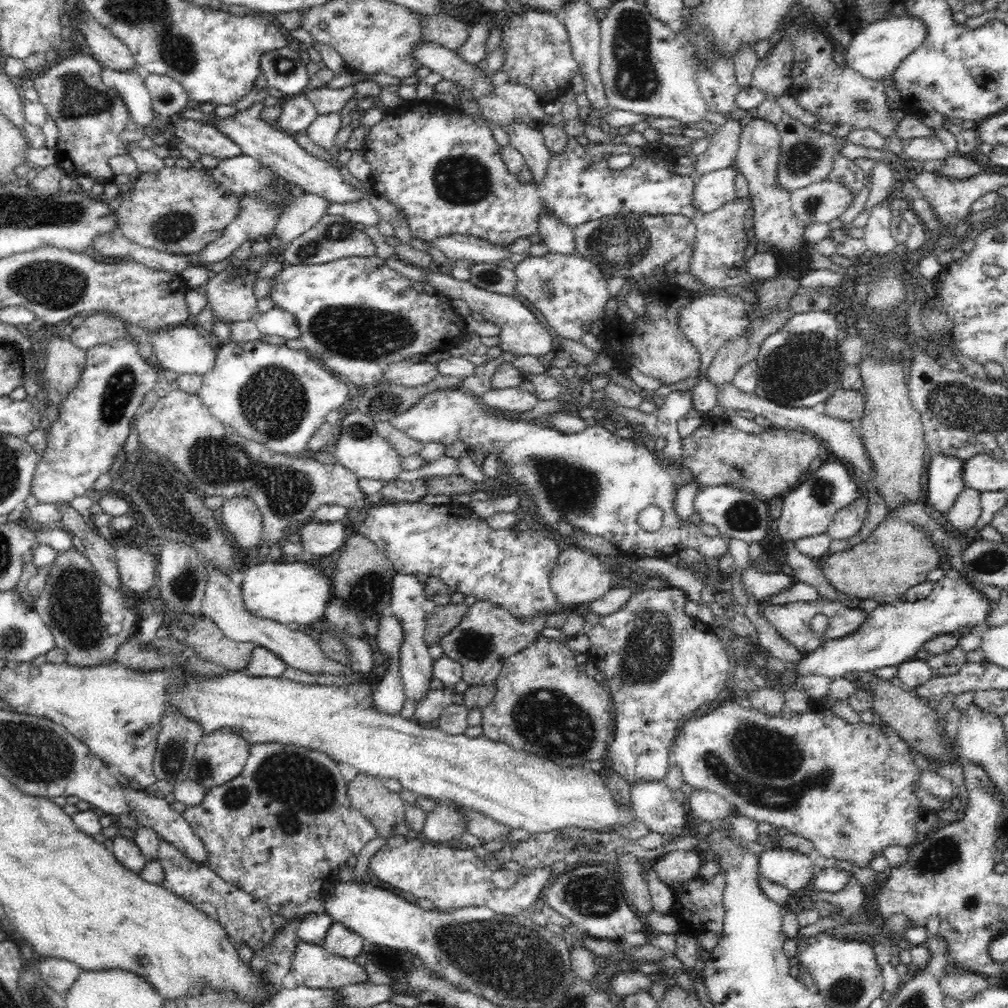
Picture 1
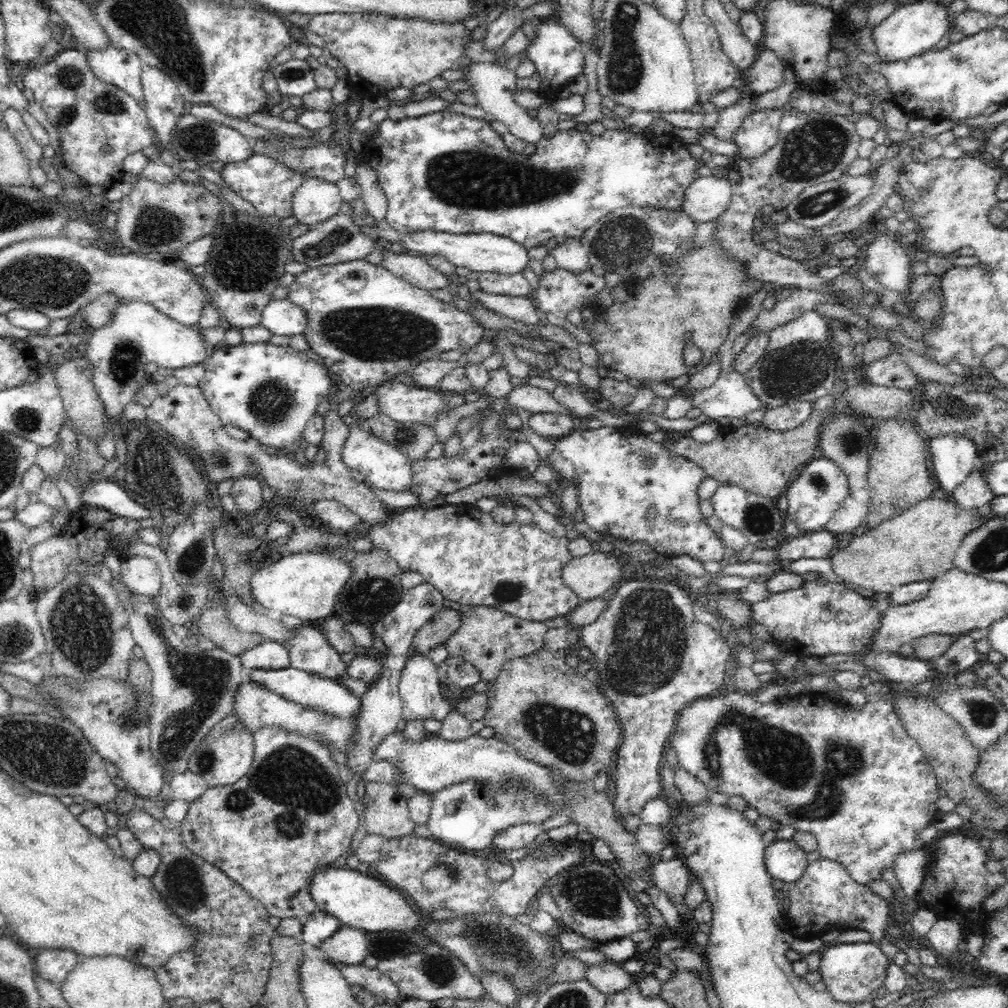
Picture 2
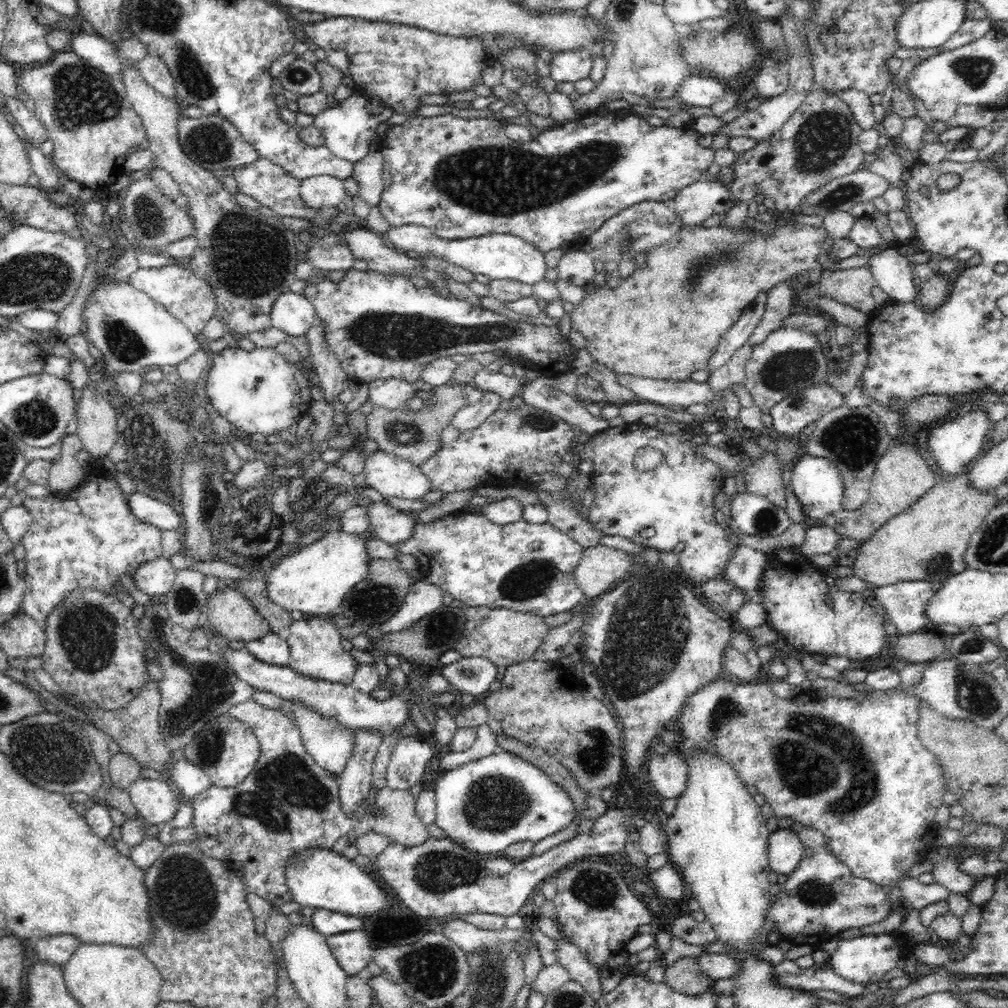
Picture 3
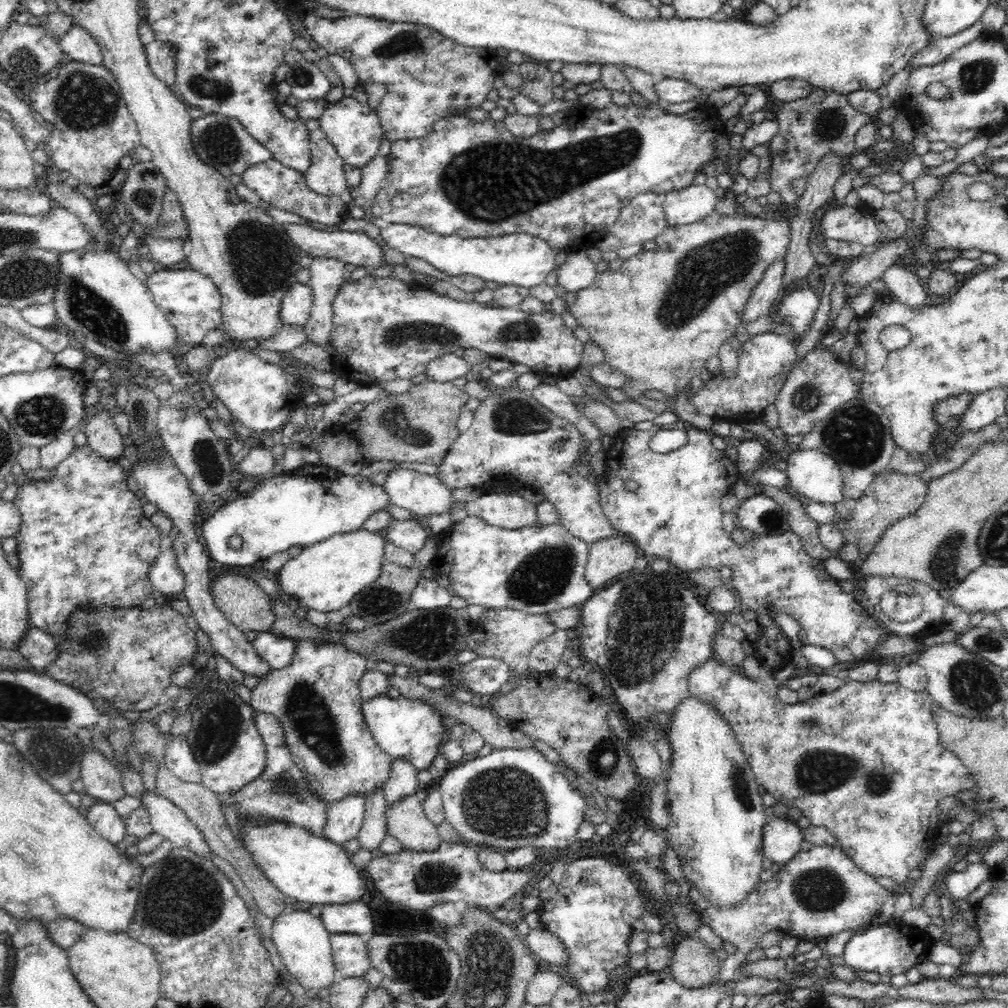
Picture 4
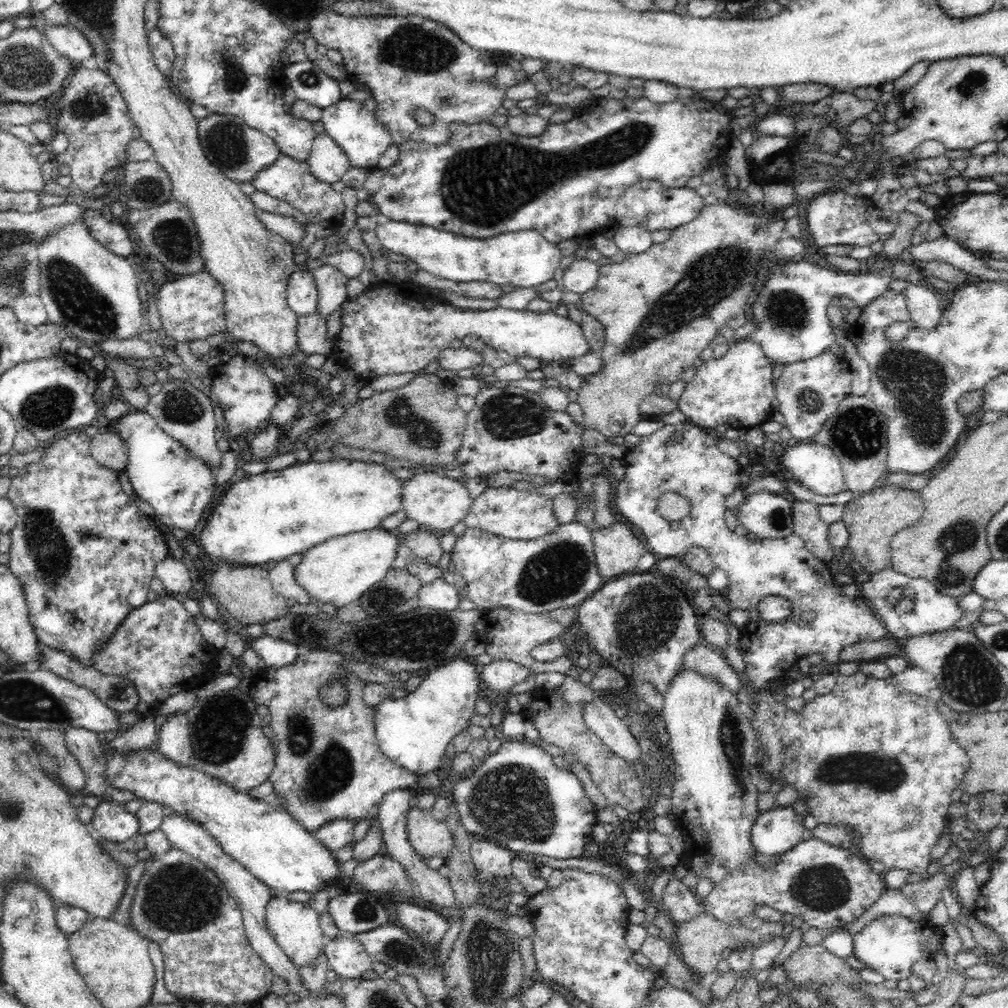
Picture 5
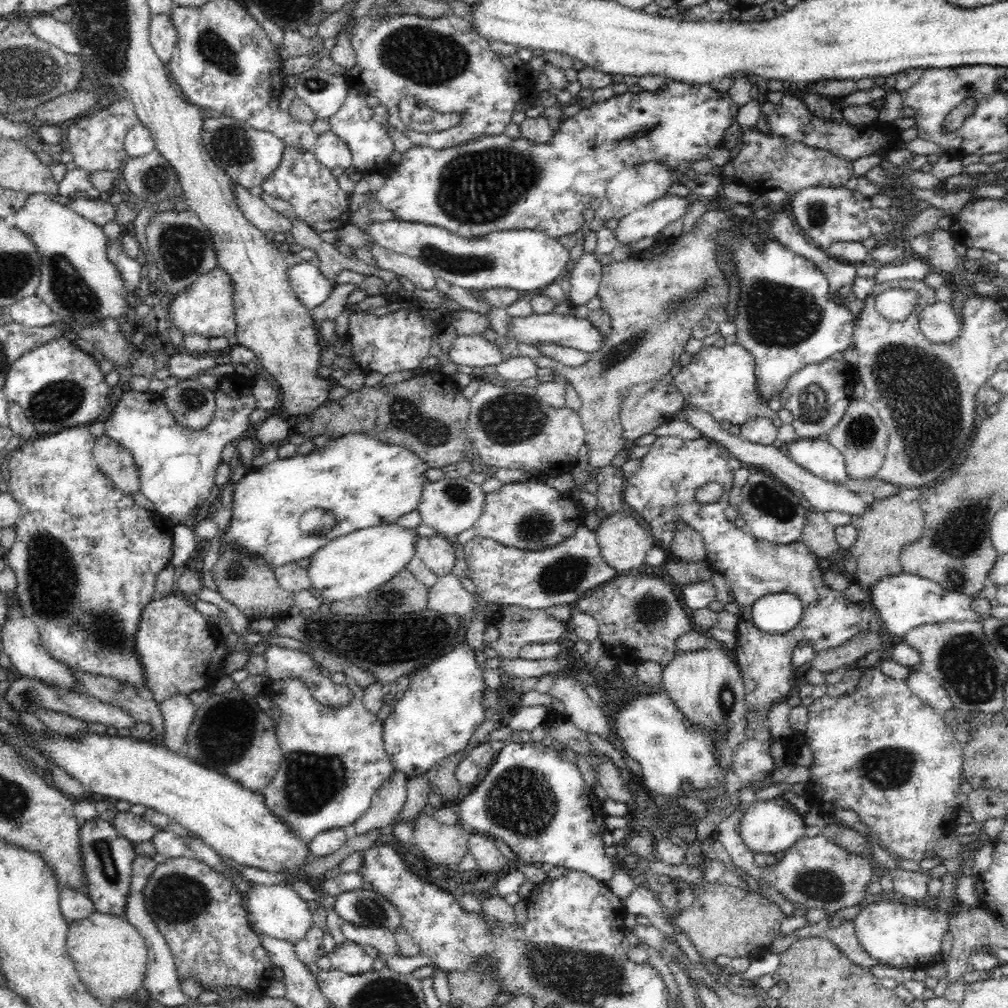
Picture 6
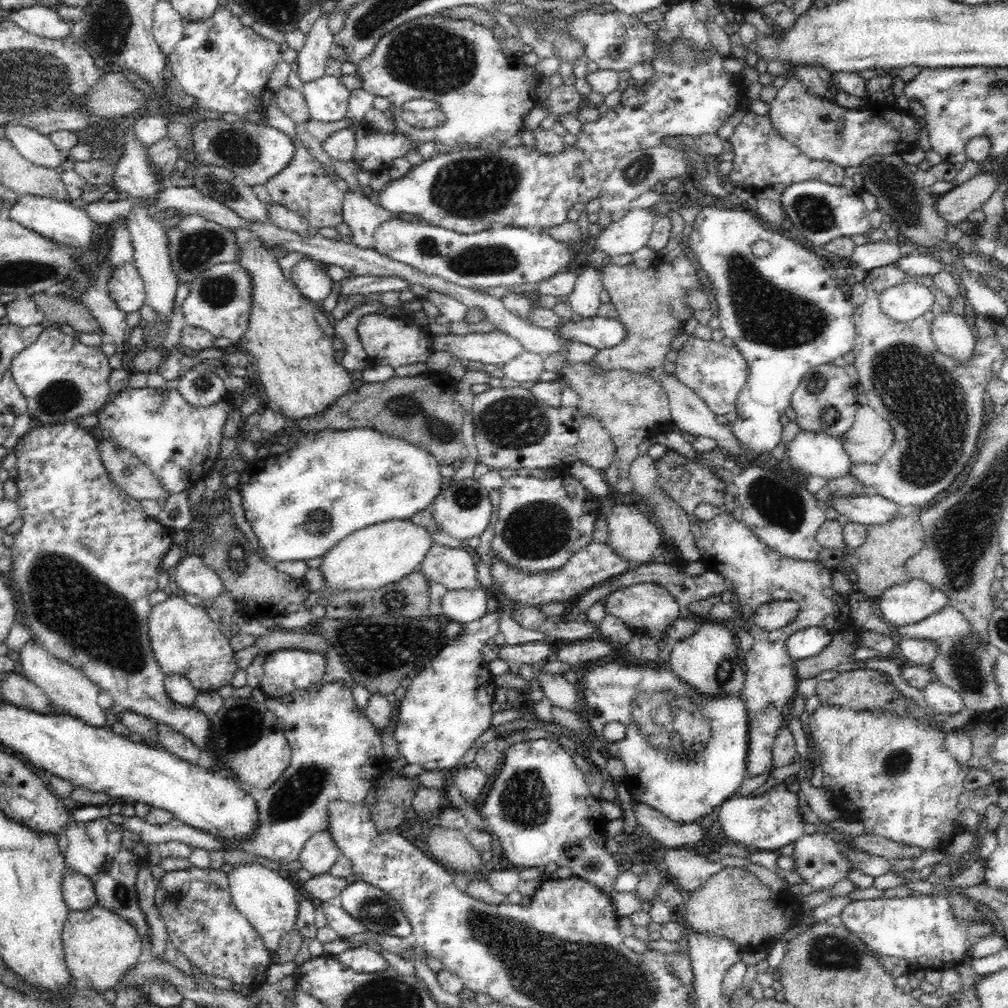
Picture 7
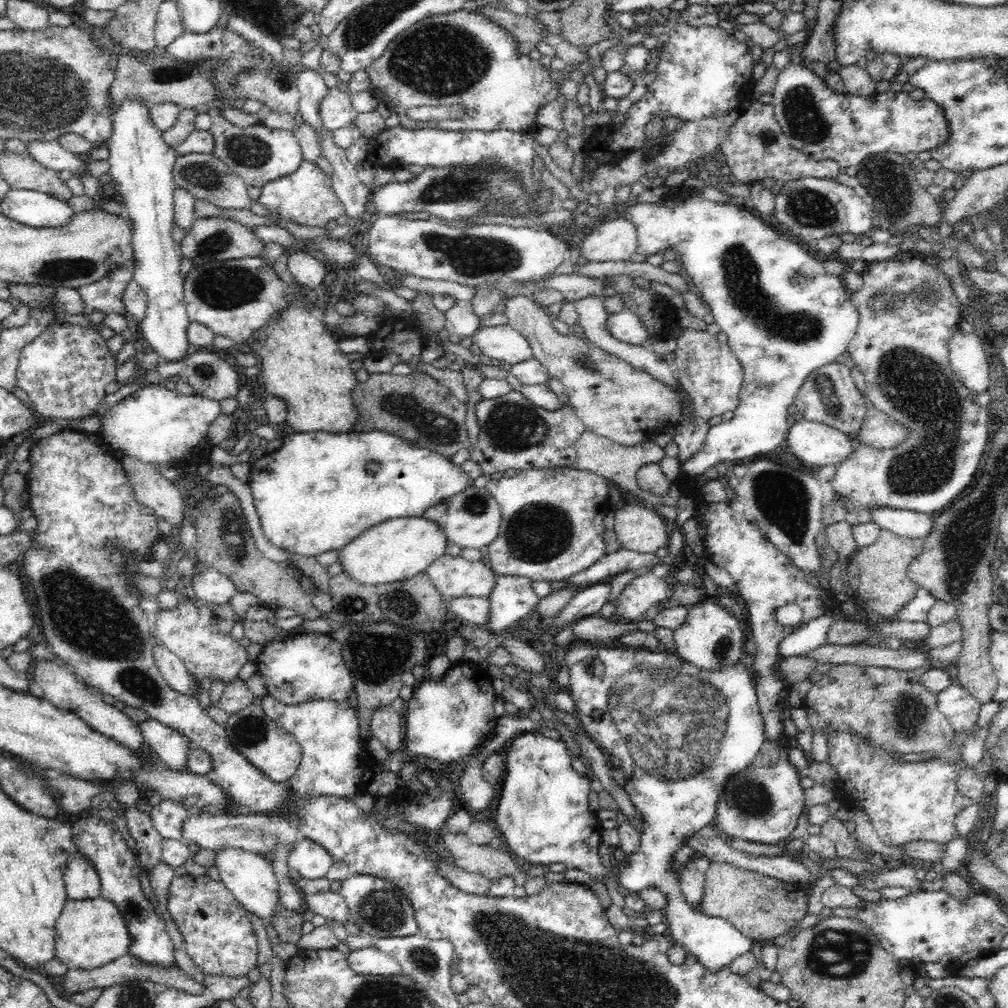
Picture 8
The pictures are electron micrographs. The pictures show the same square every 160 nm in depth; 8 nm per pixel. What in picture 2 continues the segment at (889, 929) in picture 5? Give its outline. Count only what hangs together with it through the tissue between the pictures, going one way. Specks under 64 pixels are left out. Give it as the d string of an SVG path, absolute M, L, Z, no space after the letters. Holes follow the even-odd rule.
M871 941L857 943L826 944L821 949L821 988L827 990L836 1002L858 1004L867 1002L868 996L883 986L890 959L882 953L880 945Z

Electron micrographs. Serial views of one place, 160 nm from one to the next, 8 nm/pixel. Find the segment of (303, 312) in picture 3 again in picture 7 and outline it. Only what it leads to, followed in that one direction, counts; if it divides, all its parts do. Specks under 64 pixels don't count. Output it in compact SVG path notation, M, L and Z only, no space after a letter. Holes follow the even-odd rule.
M303 258L293 266L291 282L302 296L320 305L327 296L330 296L334 281L326 271L320 268L319 262L314 259Z

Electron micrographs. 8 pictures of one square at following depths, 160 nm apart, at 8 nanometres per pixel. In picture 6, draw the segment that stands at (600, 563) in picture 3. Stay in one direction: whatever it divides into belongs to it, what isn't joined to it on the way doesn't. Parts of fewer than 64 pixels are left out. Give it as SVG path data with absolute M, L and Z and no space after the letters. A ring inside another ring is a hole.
M626 512L609 513L595 530L603 559L620 575L639 571L654 538Z

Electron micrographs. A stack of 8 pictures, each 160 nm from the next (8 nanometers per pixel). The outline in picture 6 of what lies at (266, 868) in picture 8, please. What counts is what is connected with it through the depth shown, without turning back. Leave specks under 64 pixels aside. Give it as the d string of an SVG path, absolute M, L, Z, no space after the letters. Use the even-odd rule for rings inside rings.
M250 882L250 888L246 890L246 896L244 896L244 908L249 922L252 922L256 931L282 941L296 943L296 940L300 940L308 932L310 926L315 925L308 902L302 900L286 883L277 886L264 886Z

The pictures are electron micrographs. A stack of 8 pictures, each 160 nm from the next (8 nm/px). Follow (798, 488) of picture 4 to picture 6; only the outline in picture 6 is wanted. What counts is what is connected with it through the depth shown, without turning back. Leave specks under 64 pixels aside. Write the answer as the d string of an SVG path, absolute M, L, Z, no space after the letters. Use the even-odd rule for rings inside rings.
M802 437L790 442L788 456L798 466L834 484L845 485L849 478L844 455L825 437Z

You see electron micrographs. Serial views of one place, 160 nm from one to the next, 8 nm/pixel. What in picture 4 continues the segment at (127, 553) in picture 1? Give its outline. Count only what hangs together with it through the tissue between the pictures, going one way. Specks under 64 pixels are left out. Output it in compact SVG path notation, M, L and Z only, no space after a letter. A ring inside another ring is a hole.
M161 514L152 515L151 521L163 529L163 532L161 534L160 554L150 567L149 579L153 588L162 592L163 595L170 598L179 597L185 587L185 574L181 571L174 547L173 549L171 547L173 544L168 529L173 526L173 522Z

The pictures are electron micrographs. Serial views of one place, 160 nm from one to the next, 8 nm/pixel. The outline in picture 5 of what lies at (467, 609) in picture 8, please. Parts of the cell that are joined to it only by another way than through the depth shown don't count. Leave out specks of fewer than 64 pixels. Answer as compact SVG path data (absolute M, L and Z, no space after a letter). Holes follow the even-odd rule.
M442 575L436 580L422 585L419 590L419 604L432 609L458 609L460 592L454 585L444 581Z

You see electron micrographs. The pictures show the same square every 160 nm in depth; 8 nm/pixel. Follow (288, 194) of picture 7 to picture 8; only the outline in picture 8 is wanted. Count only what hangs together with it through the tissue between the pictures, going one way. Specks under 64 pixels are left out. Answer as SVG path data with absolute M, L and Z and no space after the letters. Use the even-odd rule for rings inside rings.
M306 159L300 163L295 173L271 180L261 188L256 200L272 215L280 215L283 220L304 226L324 227L330 220L345 214L344 205L333 189L333 180L315 162Z

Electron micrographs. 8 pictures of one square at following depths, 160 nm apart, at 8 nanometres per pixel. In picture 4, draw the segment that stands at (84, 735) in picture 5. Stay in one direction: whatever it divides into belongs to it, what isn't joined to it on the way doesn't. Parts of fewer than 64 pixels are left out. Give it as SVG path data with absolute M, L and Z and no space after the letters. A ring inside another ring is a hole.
M84 748L80 773L85 786L83 793L93 796L98 801L111 803L127 795L117 766L96 749Z

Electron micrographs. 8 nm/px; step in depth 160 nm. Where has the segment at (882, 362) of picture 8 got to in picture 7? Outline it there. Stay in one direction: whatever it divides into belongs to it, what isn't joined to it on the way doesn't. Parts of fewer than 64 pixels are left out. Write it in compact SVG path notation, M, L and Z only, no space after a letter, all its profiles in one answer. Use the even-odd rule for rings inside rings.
M895 264L867 271L863 285L867 292L867 298L863 304L854 308L856 341L852 352L856 355L856 371L860 375L859 384L862 385L867 406L880 414L884 420L892 426L895 434L893 445L885 452L884 456L876 464L854 464L849 473L852 474L864 487L875 490L875 494L891 500L898 506L918 510L930 506L933 499L942 494L966 468L972 454L976 452L976 440L982 430L982 416L984 415L984 393L987 385L993 380L992 365L997 359L1004 358L1003 348L994 336L992 327L999 321L989 316L977 316L976 325L979 328L979 340L977 340L975 362L972 365L963 366L954 358L946 356L936 348L932 341L931 326L934 318L940 313L950 311L950 297L934 284L932 276L910 276L902 272ZM910 281L926 286L935 296L932 306L922 316L908 322L896 322L882 312L879 305L879 296L894 285Z

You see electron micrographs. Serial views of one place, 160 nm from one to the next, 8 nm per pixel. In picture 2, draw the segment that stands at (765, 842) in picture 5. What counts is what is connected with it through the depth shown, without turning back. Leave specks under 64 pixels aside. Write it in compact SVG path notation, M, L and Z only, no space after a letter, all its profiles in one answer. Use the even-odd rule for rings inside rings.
M776 839L766 848L765 864L772 879L796 883L808 867L807 853L792 839Z

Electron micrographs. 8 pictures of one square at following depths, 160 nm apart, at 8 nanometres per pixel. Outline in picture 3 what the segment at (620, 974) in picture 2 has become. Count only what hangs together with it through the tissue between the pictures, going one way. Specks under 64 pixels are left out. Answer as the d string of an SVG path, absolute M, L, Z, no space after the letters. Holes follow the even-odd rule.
M566 938L554 941L556 941L558 964L562 964L570 976L579 982L594 999L598 1000L603 995L601 973L586 960L580 948Z

